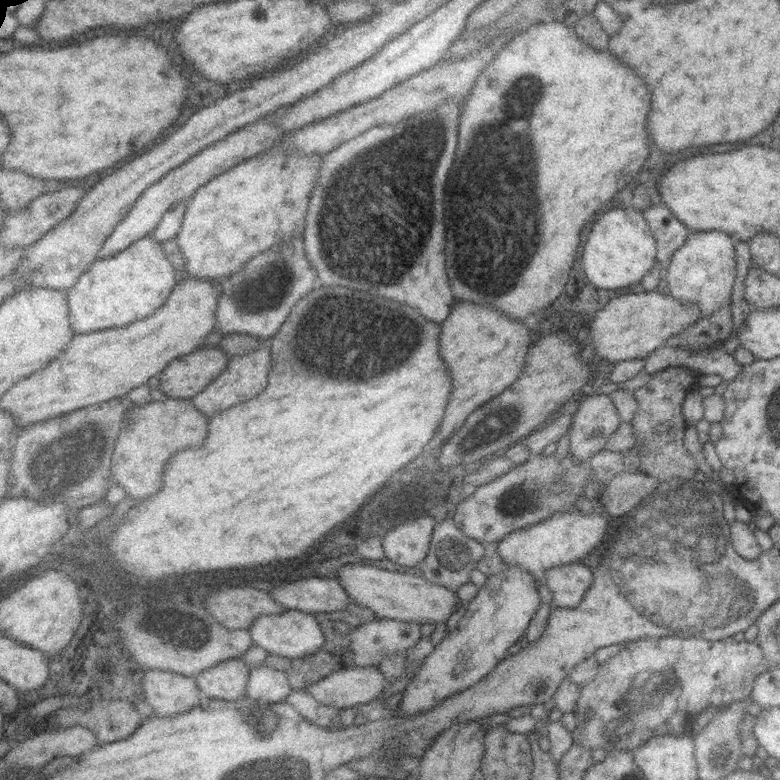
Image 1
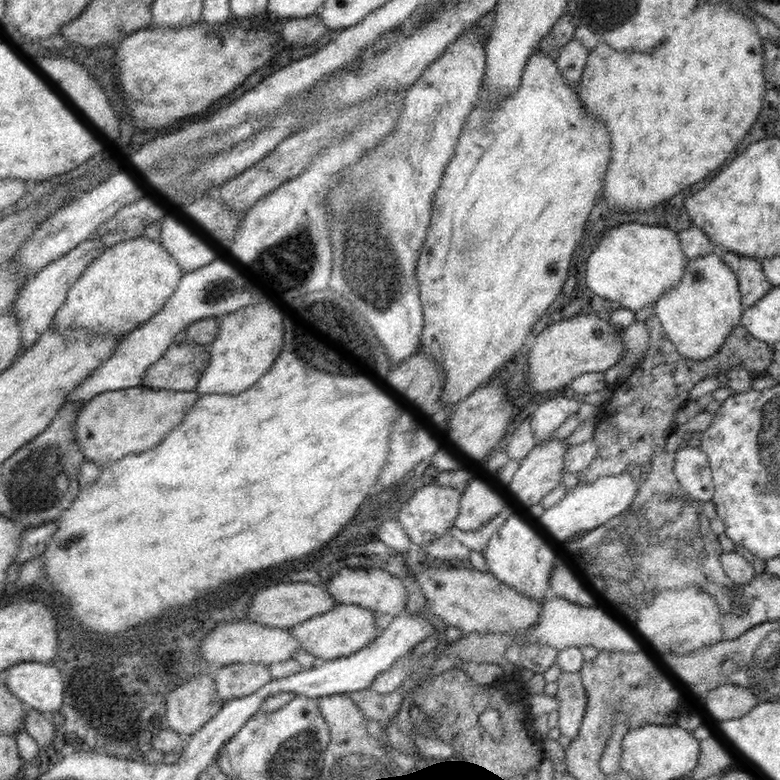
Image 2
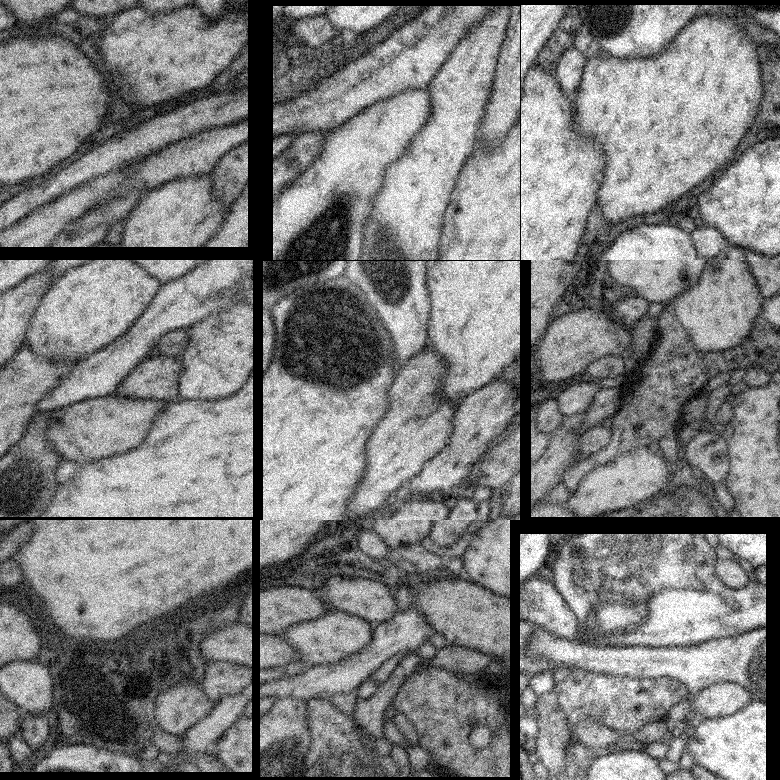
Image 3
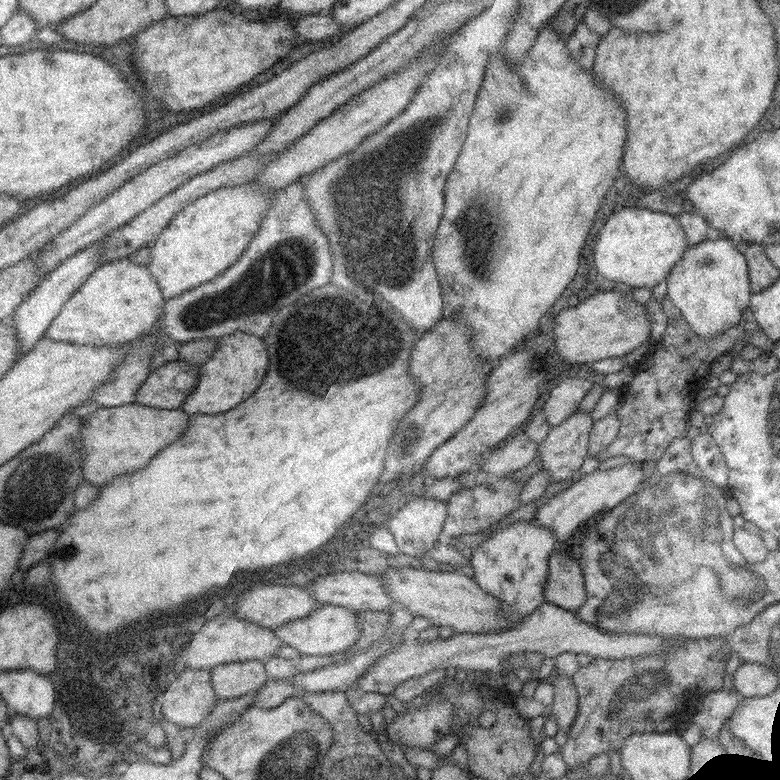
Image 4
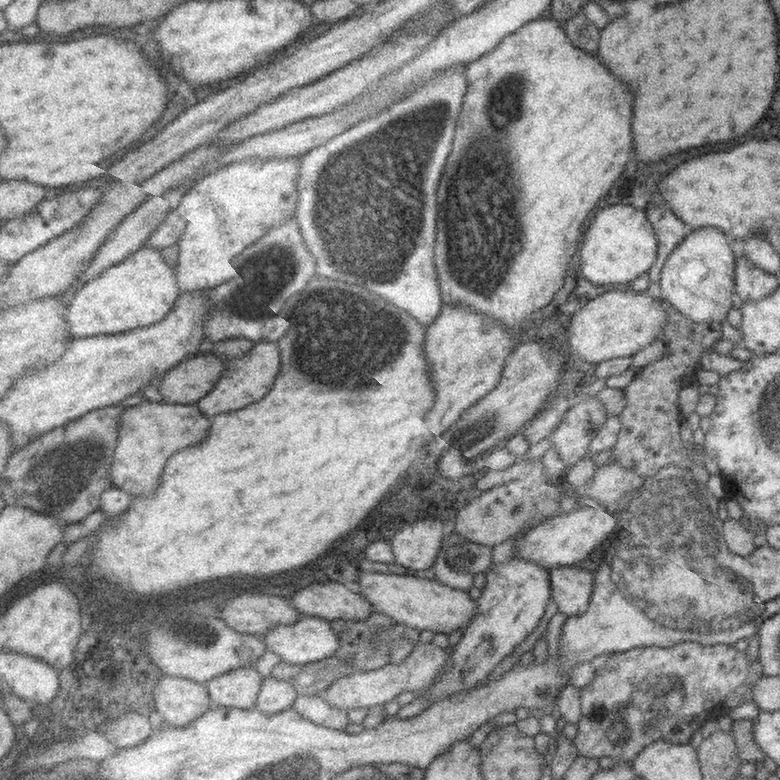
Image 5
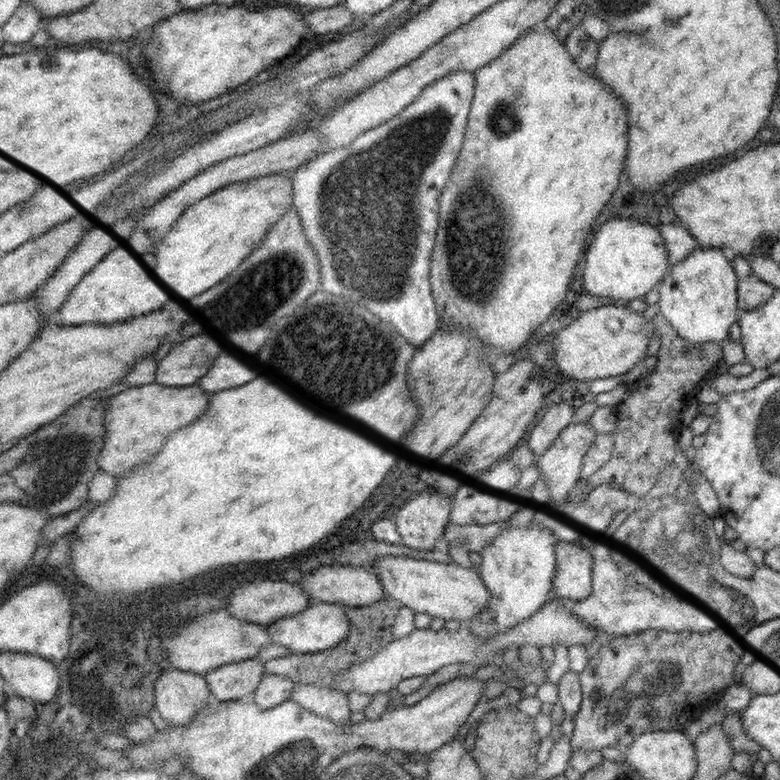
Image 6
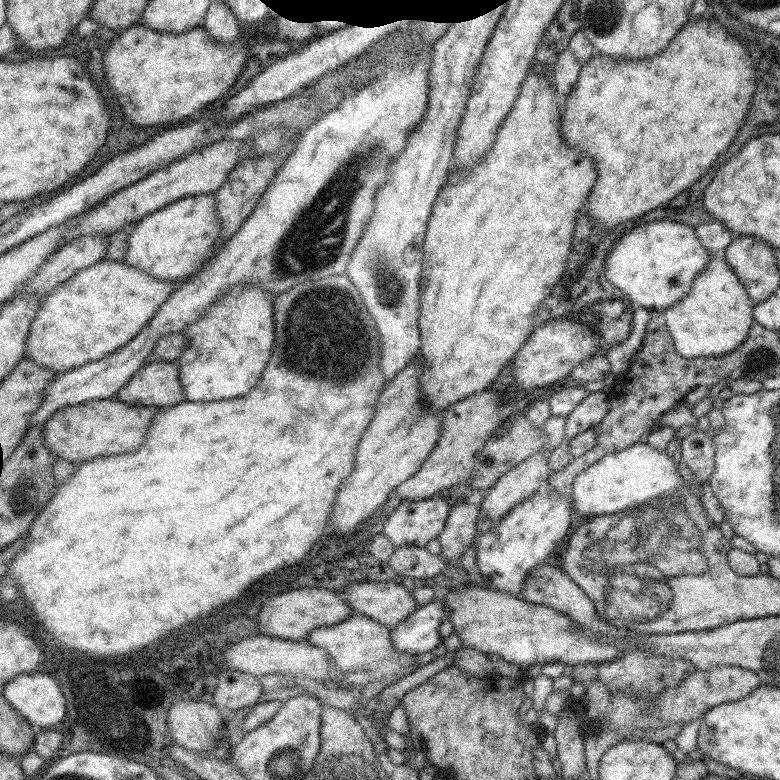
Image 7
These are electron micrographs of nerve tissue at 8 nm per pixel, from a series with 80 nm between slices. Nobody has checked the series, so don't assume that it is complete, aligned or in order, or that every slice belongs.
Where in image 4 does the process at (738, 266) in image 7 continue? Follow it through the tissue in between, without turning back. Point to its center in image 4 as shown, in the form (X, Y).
(761, 273)

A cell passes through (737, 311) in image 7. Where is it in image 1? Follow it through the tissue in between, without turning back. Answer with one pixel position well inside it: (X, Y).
(701, 273)

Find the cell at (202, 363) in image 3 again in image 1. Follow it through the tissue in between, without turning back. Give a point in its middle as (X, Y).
(248, 376)

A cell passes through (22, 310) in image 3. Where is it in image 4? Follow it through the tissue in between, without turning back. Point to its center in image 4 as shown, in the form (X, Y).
(34, 319)

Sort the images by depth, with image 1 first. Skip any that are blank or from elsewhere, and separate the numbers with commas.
1, 5, 6, 4, 2, 3, 7

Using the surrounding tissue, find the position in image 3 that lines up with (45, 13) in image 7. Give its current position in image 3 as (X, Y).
(33, 0)

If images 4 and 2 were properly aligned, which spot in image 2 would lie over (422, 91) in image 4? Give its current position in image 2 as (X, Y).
(421, 88)

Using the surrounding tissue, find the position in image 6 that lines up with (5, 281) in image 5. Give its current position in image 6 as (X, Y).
(3, 269)

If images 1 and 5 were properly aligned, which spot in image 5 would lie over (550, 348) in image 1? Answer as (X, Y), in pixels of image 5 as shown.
(543, 344)

